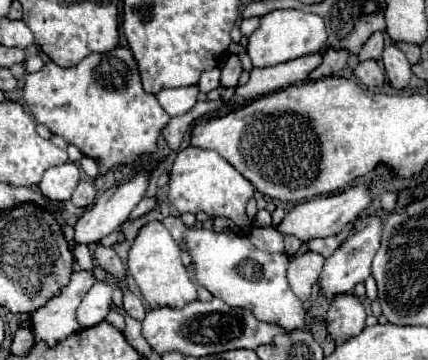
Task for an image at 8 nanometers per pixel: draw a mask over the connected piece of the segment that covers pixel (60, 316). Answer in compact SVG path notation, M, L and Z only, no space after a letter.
M75 270L69 284L61 288L61 292L53 296L45 306L33 312L31 322L35 340L59 342L61 338L77 332L81 326L77 326L75 310L95 282L97 276L93 270Z

